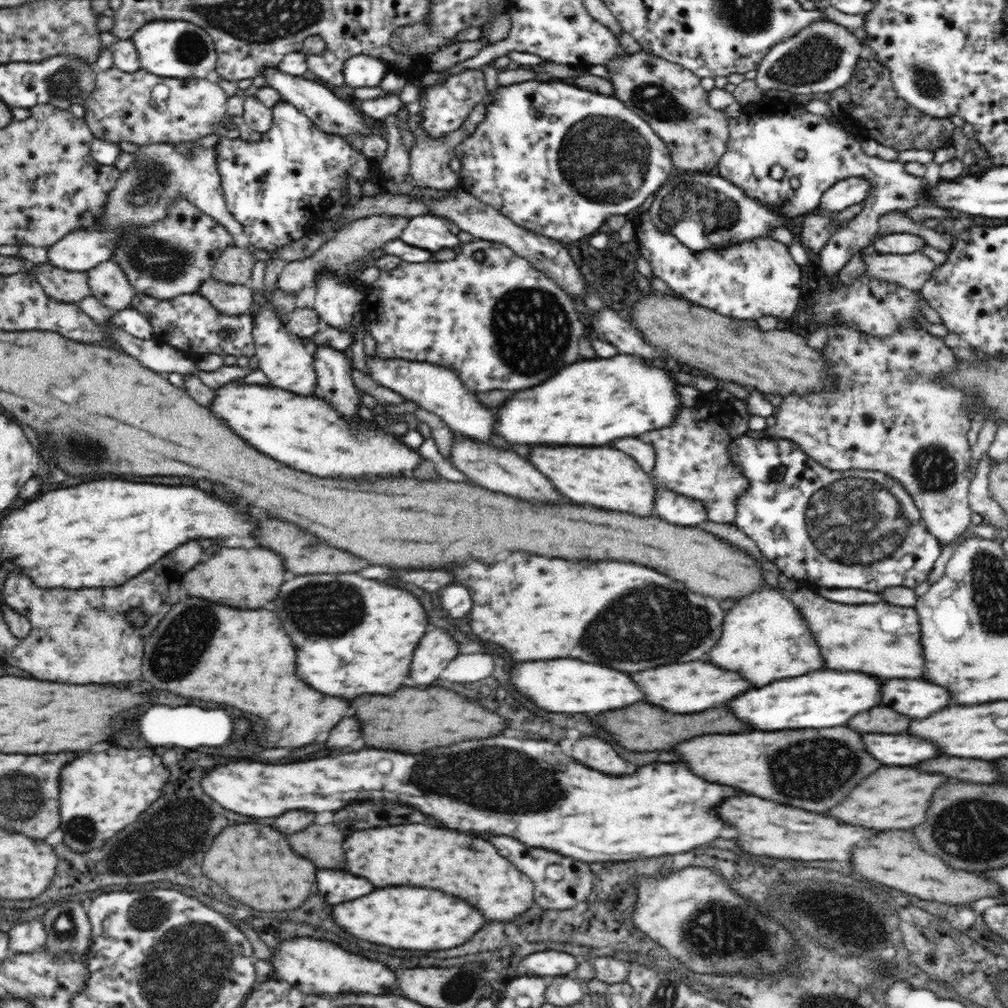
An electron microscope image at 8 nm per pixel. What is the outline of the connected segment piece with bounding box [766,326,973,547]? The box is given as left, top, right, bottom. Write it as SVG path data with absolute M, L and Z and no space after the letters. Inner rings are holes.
M847 326L830 328L826 331L826 335L828 339L828 344L826 344L828 346L828 354L832 354L832 358L836 358L836 366L840 366L840 370L844 370L844 374L848 374L848 378L852 378L852 382L856 382L856 390L852 390L852 394L832 394L832 398L824 398L824 394L819 392L808 393L806 398L784 398L779 406L779 412L775 416L776 424L766 428L766 437L790 439L790 441L798 443L800 449L804 449L812 459L816 459L816 461L822 463L828 469L878 469L892 475L910 493L918 510L920 510L922 520L926 523L928 532L937 538L939 544L943 547L946 544L950 544L950 542L954 542L968 528L968 525L971 523L971 514L973 513L969 505L969 486L971 483L969 471L971 446L967 437L969 420L967 420L967 410L963 410L963 390L957 390L957 388L952 390L955 386L951 385L928 386L928 382L904 382L904 370L908 370L908 366L920 366L920 370L936 370L936 366L948 366L948 358L952 358L954 350L944 343L942 337L932 335L925 330L919 330L915 326L904 328L888 338L872 337L871 334L863 334L859 330L847 328ZM958 402L962 402L962 408L956 406ZM952 406L956 406L956 410L962 410L964 414L956 414L956 410Z

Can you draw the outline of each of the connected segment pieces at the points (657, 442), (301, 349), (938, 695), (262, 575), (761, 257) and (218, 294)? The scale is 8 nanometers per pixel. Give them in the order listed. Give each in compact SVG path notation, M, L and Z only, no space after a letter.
M716 392L706 396L700 406L676 410L672 424L646 432L644 440L654 449L656 460L650 475L654 483L685 497L703 502L708 518L730 524L736 516L736 500L750 488L750 479L744 477L740 465L730 459L728 446L732 442L728 426L736 410L730 402L720 402Z
M267 300L262 308L253 314L253 342L259 369L268 377L272 387L281 388L300 396L313 396L316 392L317 376L315 373L314 354L306 350L300 337L286 330L275 310Z
M890 678L882 684L882 704L912 718L924 718L940 706L948 706L948 694L924 680Z
M222 548L208 562L194 566L182 576L182 586L188 596L248 610L272 602L272 594L276 594L276 586L280 586L280 582L284 582L282 560L266 548Z
M640 214L640 218L634 220L634 228L636 228L634 240L638 243L641 256L650 263L654 276L664 280L674 292L682 294L682 298L732 318L758 320L760 316L778 316L780 320L788 320L795 314L798 298L801 297L801 266L792 259L788 245L774 238L756 238L740 245L728 246L728 249L694 252L671 234L660 233L651 224L651 220L648 222L648 218L644 218L644 214Z
M210 278L203 282L197 292L228 316L250 313L254 304L251 285L226 285Z

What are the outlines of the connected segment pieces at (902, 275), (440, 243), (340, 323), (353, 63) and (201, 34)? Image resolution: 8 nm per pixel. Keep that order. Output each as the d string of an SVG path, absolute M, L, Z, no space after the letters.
M921 251L893 255L872 252L863 259L867 267L864 275L898 283L908 289L921 289L937 268Z
M432 214L410 217L400 238L410 246L433 253L442 248L458 249L460 246L459 236L452 234L448 222Z
M334 271L320 272L314 284L316 295L313 307L324 324L349 330L352 316L361 310L366 292L345 286Z
M352 55L344 62L344 82L352 88L378 87L388 69L384 62L372 55Z
M184 19L147 22L132 36L142 69L166 78L206 78L216 68L218 55L214 41L204 27Z

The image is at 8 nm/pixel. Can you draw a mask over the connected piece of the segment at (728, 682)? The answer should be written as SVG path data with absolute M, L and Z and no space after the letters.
M704 662L664 664L658 668L648 668L644 672L630 674L630 678L646 694L646 702L654 706L662 706L676 714L692 714L706 708L714 708L716 702L724 702L724 698L732 698L732 694L740 694L740 690L748 686L744 678L736 678L736 674L728 670L720 670L716 666L708 666Z

